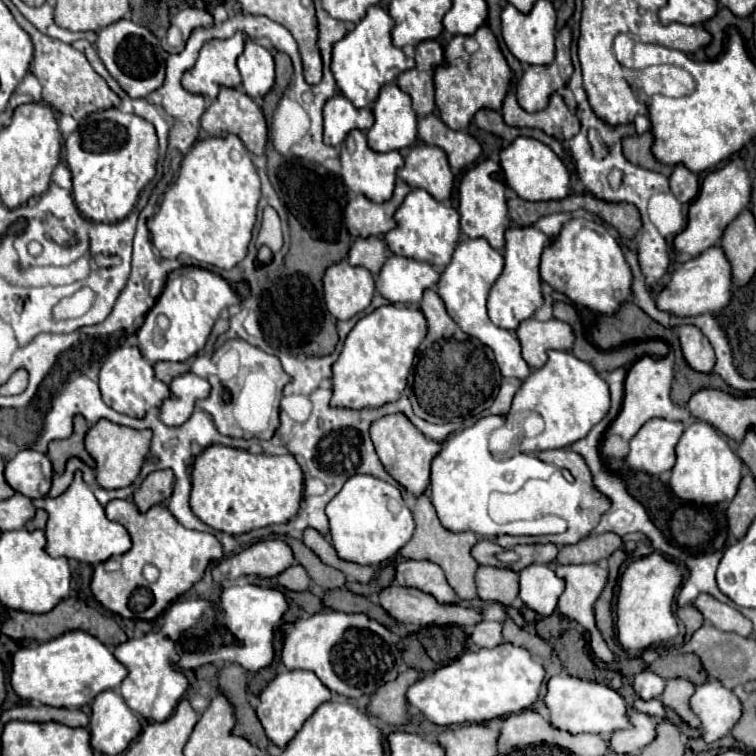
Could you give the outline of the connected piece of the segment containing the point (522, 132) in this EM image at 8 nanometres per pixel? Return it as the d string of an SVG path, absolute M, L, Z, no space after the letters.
M481 109L481 111L475 113L475 123L477 123L477 127L481 127L483 131L489 131L489 133L493 133L493 135L499 135L501 139L505 139L505 141L509 141L509 143L515 141L517 137L533 137L533 139L549 145L559 157L563 157L563 147L561 147L561 143L559 143L555 137L549 137L549 135L545 135L545 133L539 131L539 129L509 127L509 125L503 121L503 117L501 117L499 111Z

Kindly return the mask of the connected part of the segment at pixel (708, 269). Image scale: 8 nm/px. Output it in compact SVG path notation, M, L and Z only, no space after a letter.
M709 247L701 255L689 259L687 263L681 263L669 285L657 295L657 307L663 311L671 311L679 317L691 317L701 313L715 313L721 311L729 299L731 299L731 265L727 263L727 257L723 255L721 247Z

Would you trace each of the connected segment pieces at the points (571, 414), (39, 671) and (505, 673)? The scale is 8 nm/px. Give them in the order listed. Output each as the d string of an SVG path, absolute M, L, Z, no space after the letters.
M549 351L549 361L541 369L533 369L533 373L521 383L513 405L506 414L505 426L516 432L521 439L521 451L525 453L539 453L543 449L561 449L573 445L575 441L583 439L593 425L597 425L611 409L611 397L607 381L599 377L591 363L577 359L573 353L567 351Z
M69 631L53 641L32 643L13 655L11 685L21 699L35 699L51 707L85 707L101 691L115 689L127 677L127 669L113 653L93 635L85 631Z
M503 643L493 649L465 651L457 661L413 683L407 691L407 701L429 721L443 727L483 723L529 709L539 697L543 679L545 667L525 647Z

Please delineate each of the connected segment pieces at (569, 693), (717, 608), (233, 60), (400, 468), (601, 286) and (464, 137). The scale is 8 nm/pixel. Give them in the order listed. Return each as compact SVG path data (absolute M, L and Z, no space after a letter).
M555 675L549 679L545 705L551 711L551 723L557 729L569 733L597 733L597 735L611 735L611 731L631 727L627 717L625 699L611 687L595 681L583 681L571 675Z
M701 593L693 605L703 613L709 623L713 623L721 631L733 631L743 637L749 637L753 633L753 623L739 609L729 603L717 601L713 595Z
M239 31L231 39L213 39L205 43L193 71L183 75L183 87L195 95L209 97L211 101L221 87L239 89L241 75L237 69L237 57L243 53L243 47L245 37Z
M393 413L393 415L385 415L383 419L377 419L375 423L371 423L369 431L375 451L387 473L413 495L425 493L429 487L431 459L439 453L439 441L425 437L403 413Z
M569 219L555 237L553 245L543 251L541 279L555 291L567 295L573 303L605 315L615 315L617 309L633 295L633 271L619 241L607 231L605 225L587 219Z
M437 115L423 117L417 123L417 129L423 143L441 147L447 153L453 173L461 173L481 155L481 145L469 133L449 129Z

